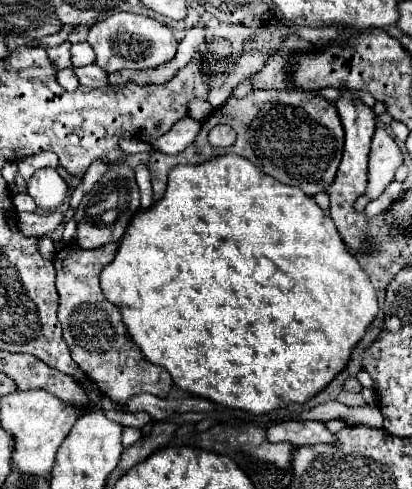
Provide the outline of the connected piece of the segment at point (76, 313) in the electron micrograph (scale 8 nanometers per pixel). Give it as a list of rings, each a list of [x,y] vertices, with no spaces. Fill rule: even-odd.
[[[66,243],[60,251],[56,251],[52,261],[56,267],[56,287],[60,295],[58,321],[62,323],[64,341],[68,343],[72,359],[82,367],[82,371],[100,387],[104,395],[116,403],[126,403],[140,393],[166,397],[172,387],[172,377],[168,371],[148,363],[142,357],[122,323],[118,307],[114,307],[100,289],[100,269],[114,259],[116,249],[118,243],[108,243],[90,251],[80,249],[76,243]]]

